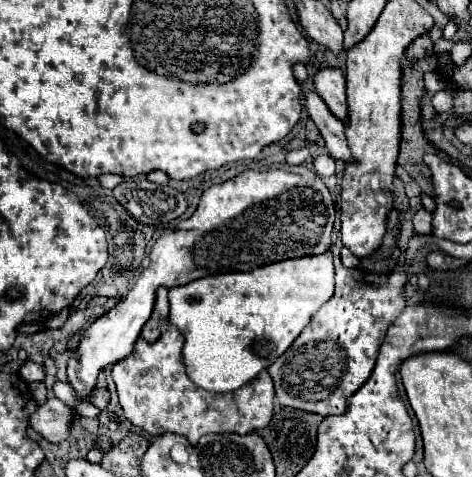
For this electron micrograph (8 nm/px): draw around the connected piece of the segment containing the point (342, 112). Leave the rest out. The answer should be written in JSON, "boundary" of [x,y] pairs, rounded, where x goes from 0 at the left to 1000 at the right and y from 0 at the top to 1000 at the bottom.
{"boundary":[[[718,140],[676,145],[663,161],[663,174],[667,174],[667,191],[693,216],[697,233],[714,249],[735,254],[735,199],[731,199],[731,157],[727,157],[727,149]]]}

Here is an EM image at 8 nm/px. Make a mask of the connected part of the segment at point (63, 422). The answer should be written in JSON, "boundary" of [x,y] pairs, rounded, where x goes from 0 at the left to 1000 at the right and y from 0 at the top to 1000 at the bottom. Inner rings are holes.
{"boundary":[[[100,836],[61,874],[61,895],[91,912],[104,929],[129,929],[150,916],[150,862],[125,836]]]}

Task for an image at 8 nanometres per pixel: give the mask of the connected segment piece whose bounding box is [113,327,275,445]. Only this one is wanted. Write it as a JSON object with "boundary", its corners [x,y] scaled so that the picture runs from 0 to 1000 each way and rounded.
{"boundary":[[[358,686],[328,719],[294,711],[282,740],[239,769],[239,799],[248,807],[265,874],[324,916],[358,904],[396,916],[405,933],[417,933],[422,916],[434,908],[498,904],[502,912],[523,912],[528,904],[561,899],[576,878],[583,832],[570,782],[557,778],[540,799],[494,824],[434,820],[392,782],[392,765],[383,761],[388,719],[388,702],[371,686]]]}

